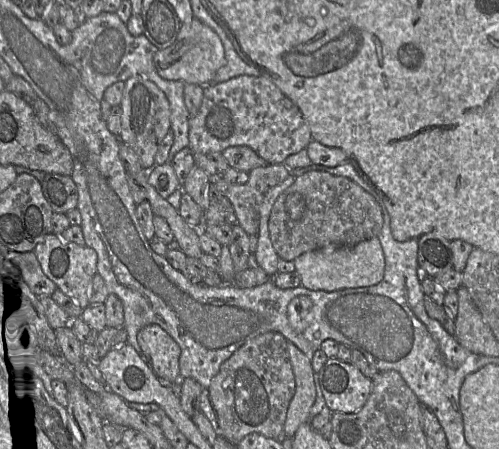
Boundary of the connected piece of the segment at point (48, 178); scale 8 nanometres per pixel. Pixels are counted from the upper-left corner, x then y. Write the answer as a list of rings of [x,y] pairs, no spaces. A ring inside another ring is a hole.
[[[46,173],[41,181],[41,186],[43,194],[54,212],[66,214],[77,208],[78,190],[71,176]]]

